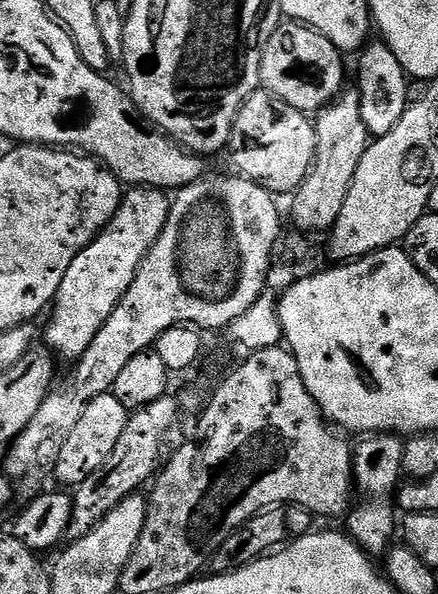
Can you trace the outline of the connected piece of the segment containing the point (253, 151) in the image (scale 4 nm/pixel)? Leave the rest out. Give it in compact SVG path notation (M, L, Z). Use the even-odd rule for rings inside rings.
M260 89L253 93L240 112L233 125L233 131L229 137L227 154L233 157L233 162L244 177L249 177L260 183L270 193L279 192L294 193L301 186L302 180L310 167L313 166L314 158L317 155L318 134L316 123L302 110L291 108L285 101L279 100L266 89Z

